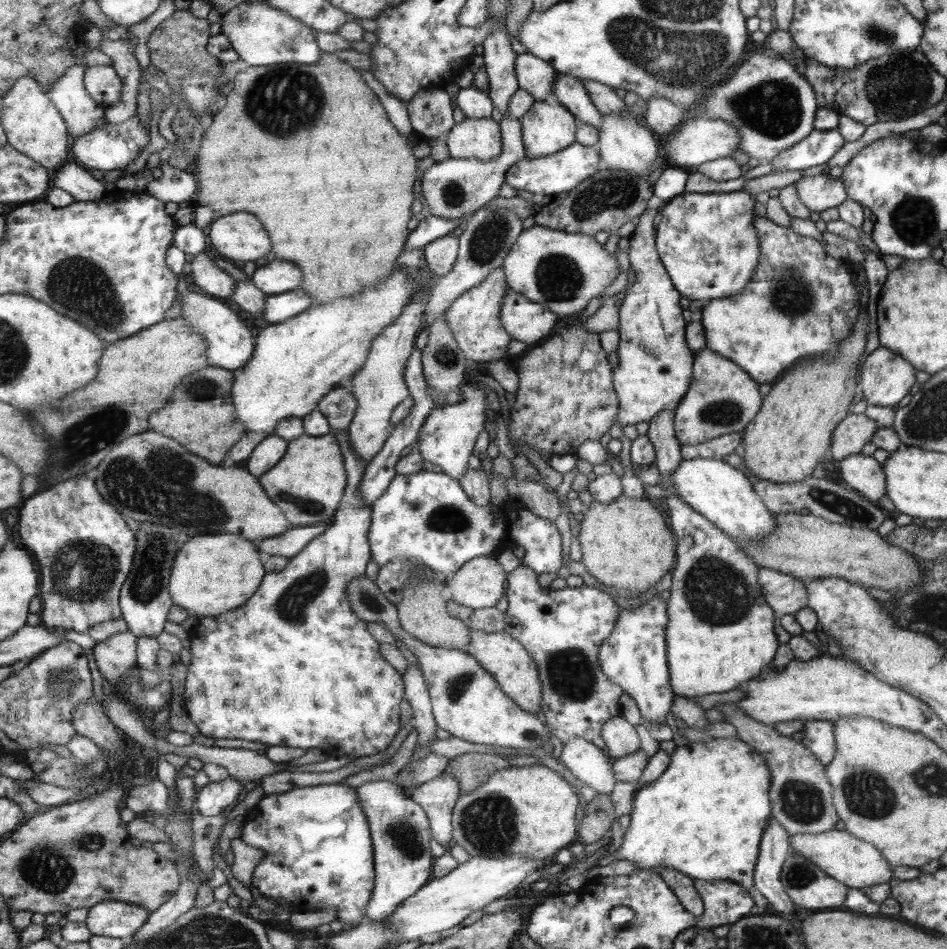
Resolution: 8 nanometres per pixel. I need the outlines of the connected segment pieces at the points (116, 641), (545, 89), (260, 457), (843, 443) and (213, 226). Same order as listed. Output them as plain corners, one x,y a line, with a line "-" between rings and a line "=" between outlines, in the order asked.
129,631
97,642
92,652
98,670
113,685
138,666
138,638
=
520,52
515,58
515,73
519,88
529,92
537,102
553,99
553,84
557,70
546,60
528,52
=
276,434
268,435
246,459
246,468
259,479
282,460
288,443
286,439
=
852,413
844,417
836,428
836,440
832,442
832,458
841,461
851,455
860,454
879,427
877,422
864,413
=
237,212
216,216
210,223
210,242
221,257
242,266
250,260
261,260
270,250
266,227
255,214

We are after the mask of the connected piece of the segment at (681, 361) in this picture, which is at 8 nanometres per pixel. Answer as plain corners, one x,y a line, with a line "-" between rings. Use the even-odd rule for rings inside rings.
652,195
649,198
648,208
639,216
635,231
628,238
629,248
626,250
630,264
635,270
635,281
626,287
627,293
619,305
619,345
617,346
618,366
615,368
615,386
620,397
620,410
617,420
622,428
625,424
638,424
650,422
666,409
678,408
691,384
693,377
694,352
686,339
687,322
682,317
679,289
671,281
659,257
658,248
655,246
655,224
659,214
659,206
664,200

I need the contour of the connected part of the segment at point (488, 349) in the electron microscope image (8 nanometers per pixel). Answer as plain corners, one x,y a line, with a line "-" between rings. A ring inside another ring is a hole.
498,267
488,276
488,282
484,282
484,286
478,285
476,290
468,290
468,294
464,294
464,298
460,298
460,302
456,302
456,306
445,313
448,326
454,331
456,342
459,343
459,349
467,354
470,362
497,361
508,357
506,351
512,338
500,319
507,284
504,269

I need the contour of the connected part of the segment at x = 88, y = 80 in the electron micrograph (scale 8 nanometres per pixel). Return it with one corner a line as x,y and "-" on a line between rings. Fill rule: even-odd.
110,65
88,66
83,81
87,91
101,107
118,106
122,102
122,77
115,67

